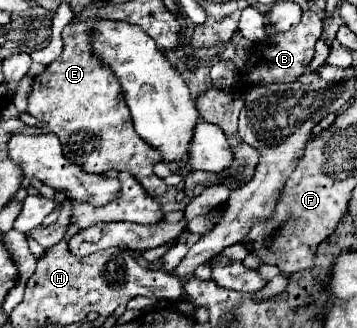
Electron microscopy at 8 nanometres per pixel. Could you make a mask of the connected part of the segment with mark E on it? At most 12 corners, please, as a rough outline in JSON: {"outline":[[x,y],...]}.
{"outline":[[92,22],[64,28],[26,112],[88,174],[126,170],[152,198],[162,152],[136,134],[92,56]]}

